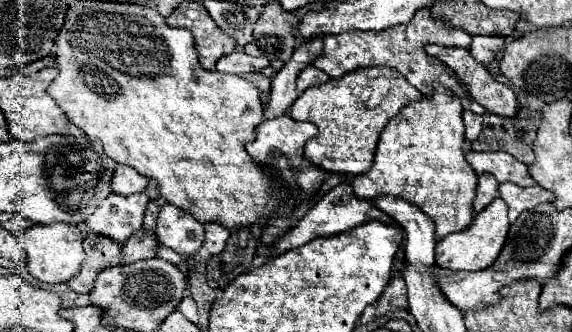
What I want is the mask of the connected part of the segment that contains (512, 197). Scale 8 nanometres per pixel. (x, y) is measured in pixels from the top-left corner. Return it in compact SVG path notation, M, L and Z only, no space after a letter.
M502 183L500 197L508 203L508 219L514 223L522 211L528 211L540 203L554 203L552 193L548 189L534 185L534 187L520 187L516 183Z

